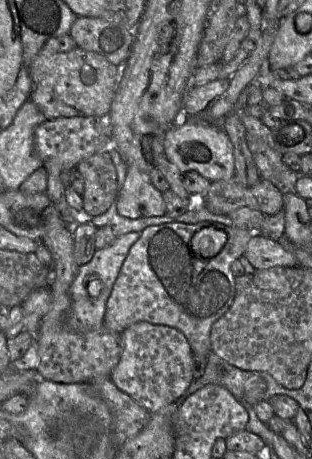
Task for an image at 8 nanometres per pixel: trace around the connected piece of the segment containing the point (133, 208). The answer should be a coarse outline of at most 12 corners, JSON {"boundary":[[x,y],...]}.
{"boundary":[[128,166],[115,203],[130,219],[166,215],[162,192]]}

